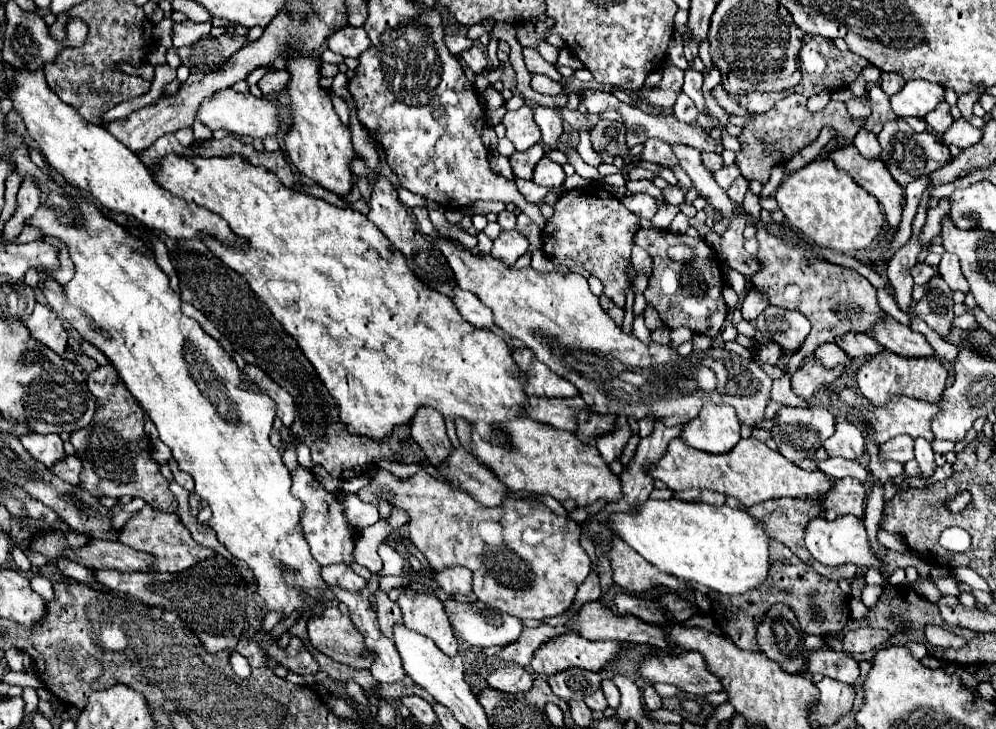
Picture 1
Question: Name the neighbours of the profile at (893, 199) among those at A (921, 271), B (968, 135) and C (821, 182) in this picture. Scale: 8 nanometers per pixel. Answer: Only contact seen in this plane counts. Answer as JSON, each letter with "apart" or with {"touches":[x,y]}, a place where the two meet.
{"A":"apart","B":"apart","C":{"touches":[859,185]}}

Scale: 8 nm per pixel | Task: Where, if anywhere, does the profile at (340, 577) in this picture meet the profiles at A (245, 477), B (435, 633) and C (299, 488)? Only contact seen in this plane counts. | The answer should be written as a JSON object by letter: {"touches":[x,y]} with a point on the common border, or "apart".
{"A":{"touches":[323,579]},"B":"apart","C":{"touches":[335,563]}}

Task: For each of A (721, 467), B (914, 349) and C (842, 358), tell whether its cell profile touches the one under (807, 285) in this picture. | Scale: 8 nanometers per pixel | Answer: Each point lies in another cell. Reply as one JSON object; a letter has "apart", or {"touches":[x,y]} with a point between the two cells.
{"A":"apart","B":{"touches":[876,324]},"C":{"touches":[824,343]}}

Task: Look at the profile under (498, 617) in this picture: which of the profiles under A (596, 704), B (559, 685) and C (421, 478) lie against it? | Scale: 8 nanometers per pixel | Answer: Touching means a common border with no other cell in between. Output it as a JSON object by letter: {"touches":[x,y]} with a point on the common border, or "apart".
{"A":"apart","B":"apart","C":{"touches":[500,610]}}

